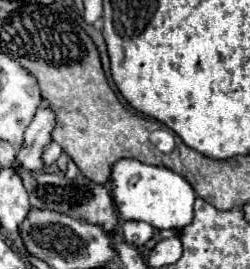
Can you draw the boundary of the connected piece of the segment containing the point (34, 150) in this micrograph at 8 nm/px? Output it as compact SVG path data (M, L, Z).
M41 104L33 122L25 130L25 140L17 152L17 164L23 170L45 170L43 150L51 142L51 132L55 128L55 112L49 104Z

